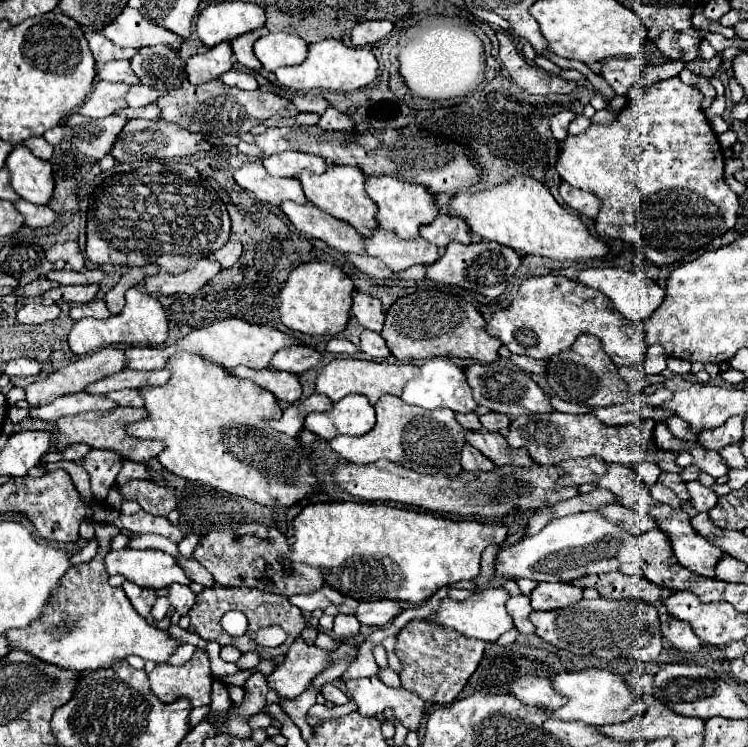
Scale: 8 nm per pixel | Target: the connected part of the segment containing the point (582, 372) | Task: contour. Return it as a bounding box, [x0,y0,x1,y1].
[546,334,632,406]

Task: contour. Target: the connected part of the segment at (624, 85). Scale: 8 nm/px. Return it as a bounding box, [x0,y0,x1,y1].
[602,56,646,94]

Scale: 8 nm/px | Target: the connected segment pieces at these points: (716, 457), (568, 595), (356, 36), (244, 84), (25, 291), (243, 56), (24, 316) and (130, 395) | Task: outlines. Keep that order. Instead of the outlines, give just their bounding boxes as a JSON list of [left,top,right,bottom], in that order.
[[678,442,728,478],[530,582,582,610],[352,20,392,46],[220,70,258,90],[16,276,58,298],[232,30,262,72],[16,302,60,324],[104,390,140,406]]

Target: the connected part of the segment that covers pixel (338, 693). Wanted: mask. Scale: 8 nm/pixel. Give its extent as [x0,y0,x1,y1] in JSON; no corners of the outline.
[322,683,349,705]

